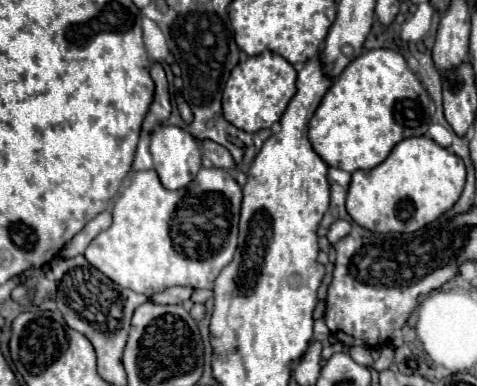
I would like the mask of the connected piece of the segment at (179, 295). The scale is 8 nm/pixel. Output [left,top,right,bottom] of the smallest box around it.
[150,287,194,303]

